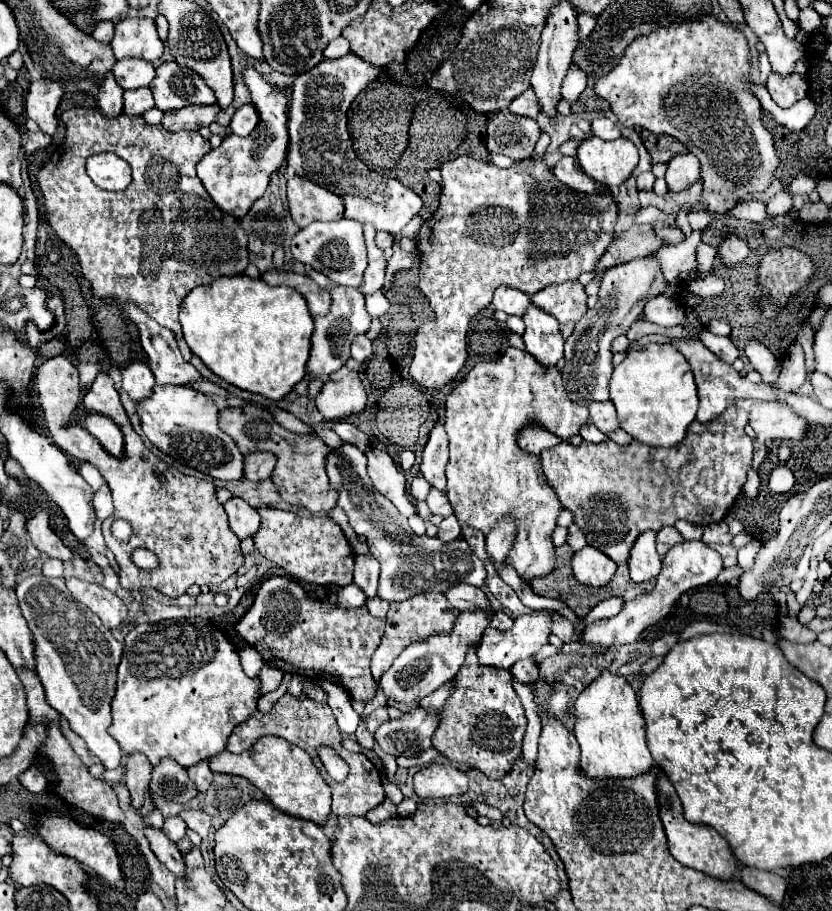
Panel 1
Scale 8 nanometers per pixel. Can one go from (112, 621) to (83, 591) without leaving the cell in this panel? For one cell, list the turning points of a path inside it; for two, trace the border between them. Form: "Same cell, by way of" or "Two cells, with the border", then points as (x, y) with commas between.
Same cell, by way of (99, 608)

